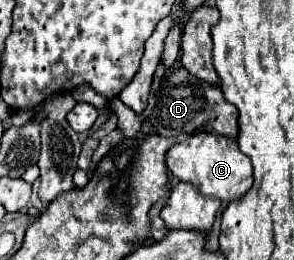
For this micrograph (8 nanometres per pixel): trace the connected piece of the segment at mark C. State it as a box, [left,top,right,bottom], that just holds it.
[165,131,253,203]

